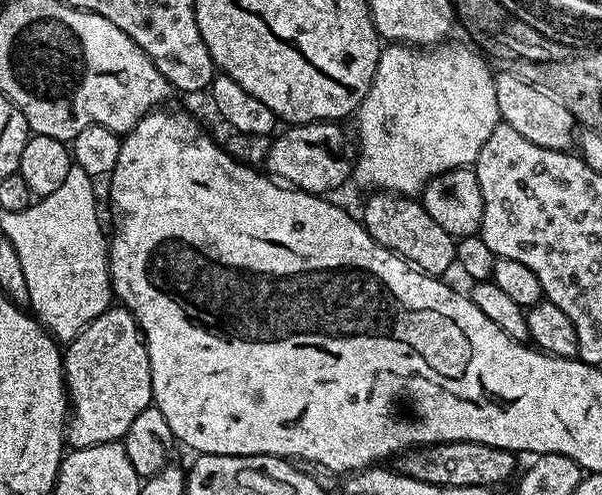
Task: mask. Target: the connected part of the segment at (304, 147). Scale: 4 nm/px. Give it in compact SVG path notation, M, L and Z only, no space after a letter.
M310 122L290 125L279 138L272 141L270 151L263 163L268 175L292 189L307 191L309 194L325 196L337 189L349 176L355 166L356 147L345 138L333 122Z

